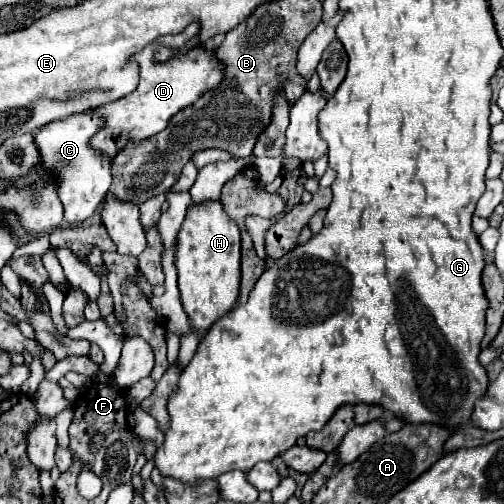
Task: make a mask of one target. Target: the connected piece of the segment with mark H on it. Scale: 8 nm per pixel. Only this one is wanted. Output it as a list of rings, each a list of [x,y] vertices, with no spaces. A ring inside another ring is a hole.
[[[222,203],[188,211],[178,233],[176,269],[184,311],[194,331],[208,331],[216,319],[236,305],[240,295],[240,229],[222,211]]]

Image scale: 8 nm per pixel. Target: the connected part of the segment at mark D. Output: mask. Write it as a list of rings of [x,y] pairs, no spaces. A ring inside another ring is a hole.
[[[144,47],[134,55],[134,61],[140,63],[140,85],[134,93],[108,103],[106,107],[98,107],[98,111],[106,115],[106,127],[102,129],[102,135],[94,139],[94,147],[100,151],[116,155],[126,147],[130,139],[136,143],[166,129],[166,123],[172,115],[176,115],[182,107],[194,103],[202,91],[216,87],[218,79],[222,79],[222,67],[218,67],[218,59],[214,59],[214,53],[204,51],[204,47],[196,47],[194,51],[174,57],[168,63],[154,63],[152,57],[154,47]]]

